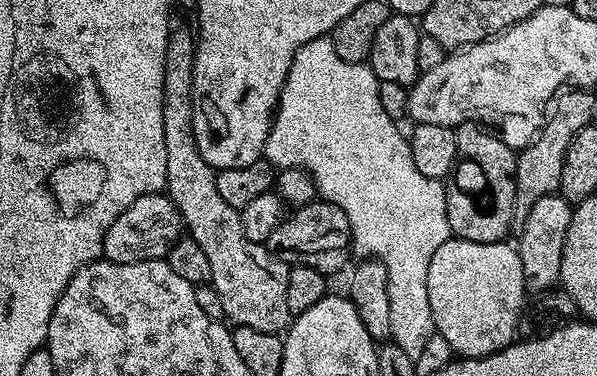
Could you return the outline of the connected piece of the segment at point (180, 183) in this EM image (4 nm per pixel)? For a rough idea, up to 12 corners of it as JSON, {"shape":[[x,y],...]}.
{"shape":[[191,24],[168,27],[166,195],[233,326],[283,334],[290,266],[196,146]]}

